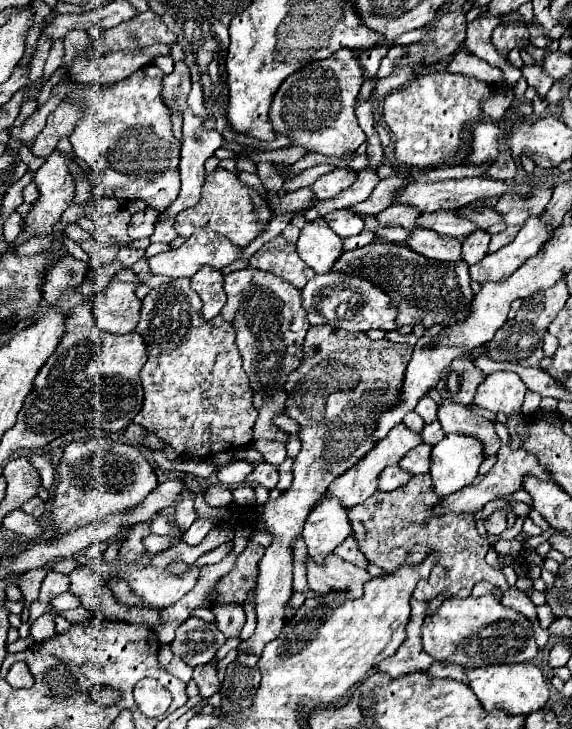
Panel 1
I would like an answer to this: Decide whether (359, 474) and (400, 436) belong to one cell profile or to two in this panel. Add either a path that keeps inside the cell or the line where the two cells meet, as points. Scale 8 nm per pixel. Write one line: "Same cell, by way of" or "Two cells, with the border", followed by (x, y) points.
Same cell, by way of (381, 455)

